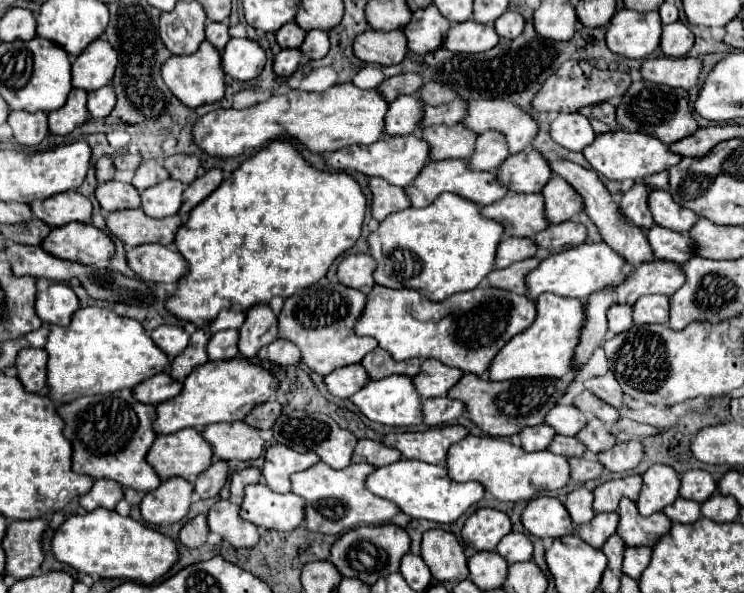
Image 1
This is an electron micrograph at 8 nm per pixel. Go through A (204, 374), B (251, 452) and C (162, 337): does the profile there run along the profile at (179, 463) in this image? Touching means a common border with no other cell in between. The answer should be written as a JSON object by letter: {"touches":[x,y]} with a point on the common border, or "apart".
{"A":{"touches":[179,430]},"B":{"touches":[208,442]},"C":"apart"}

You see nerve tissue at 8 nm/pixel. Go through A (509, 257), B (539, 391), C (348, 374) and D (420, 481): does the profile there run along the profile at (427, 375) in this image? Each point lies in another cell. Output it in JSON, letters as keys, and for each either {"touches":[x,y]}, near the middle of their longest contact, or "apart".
{"A":"apart","B":{"touches":[456,383]},"C":"apart","D":"apart"}

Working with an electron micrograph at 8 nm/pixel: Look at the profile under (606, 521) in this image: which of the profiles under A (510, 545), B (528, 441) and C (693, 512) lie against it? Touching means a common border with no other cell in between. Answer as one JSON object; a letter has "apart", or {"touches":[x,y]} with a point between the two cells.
{"A":"apart","B":"apart","C":"apart"}

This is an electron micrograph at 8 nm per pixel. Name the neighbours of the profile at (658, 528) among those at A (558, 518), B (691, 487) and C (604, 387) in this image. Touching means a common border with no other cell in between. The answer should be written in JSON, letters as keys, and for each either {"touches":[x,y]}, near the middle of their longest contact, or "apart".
{"A":"apart","B":"apart","C":"apart"}

